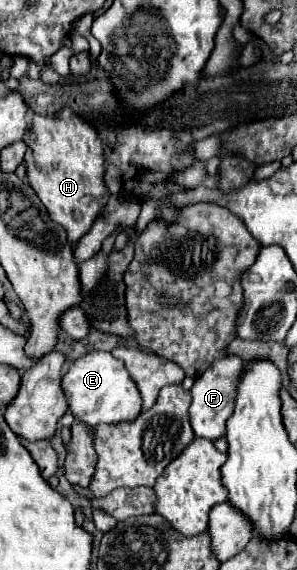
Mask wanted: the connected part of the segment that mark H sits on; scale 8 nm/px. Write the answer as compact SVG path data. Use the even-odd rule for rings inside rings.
M69 109L59 111L59 119L49 119L35 115L33 125L29 129L27 137L27 153L25 153L25 165L27 165L27 179L41 203L47 207L47 213L51 221L61 225L67 231L69 243L77 243L97 221L97 217L103 213L107 201L109 201L109 189L103 181L105 175L105 155L103 155L103 143L97 135L97 131L85 123L77 113L69 113Z

